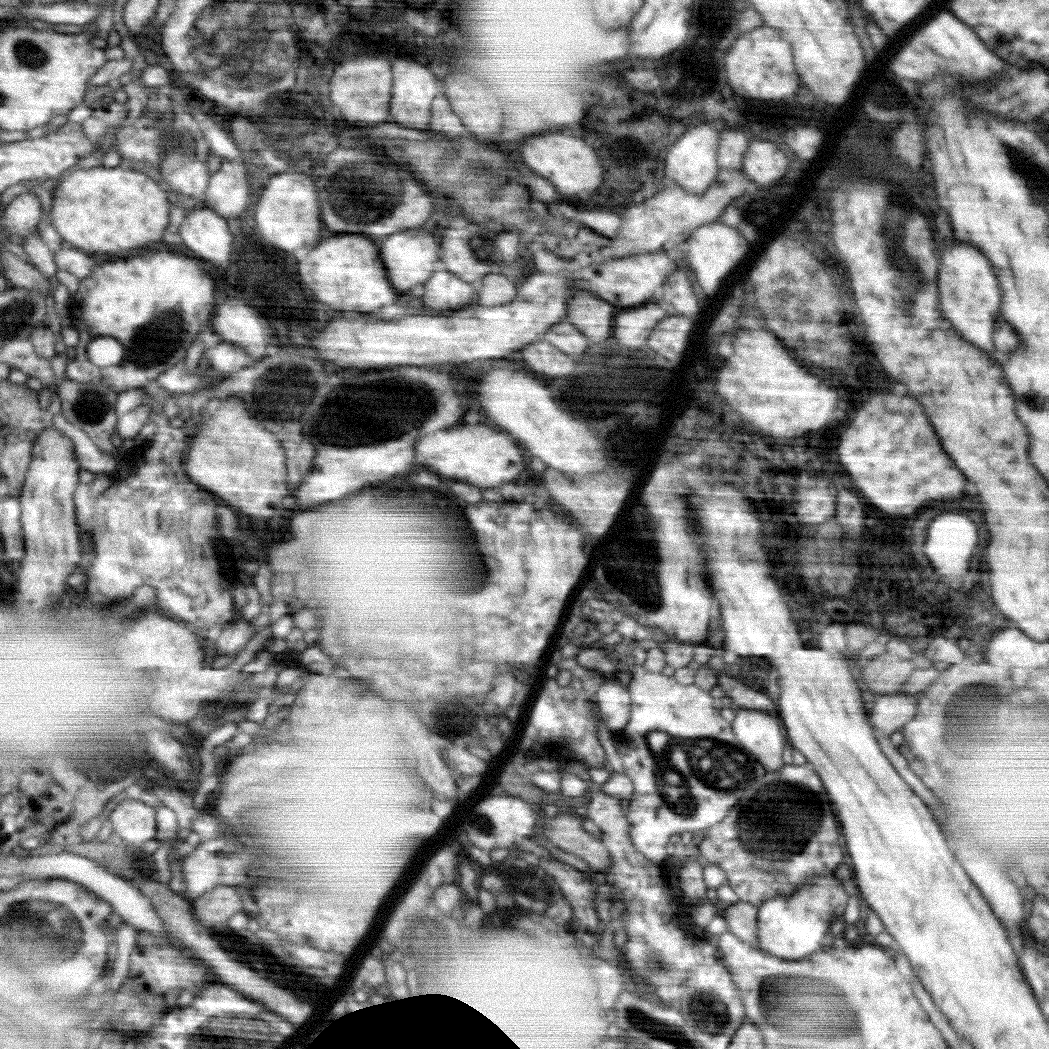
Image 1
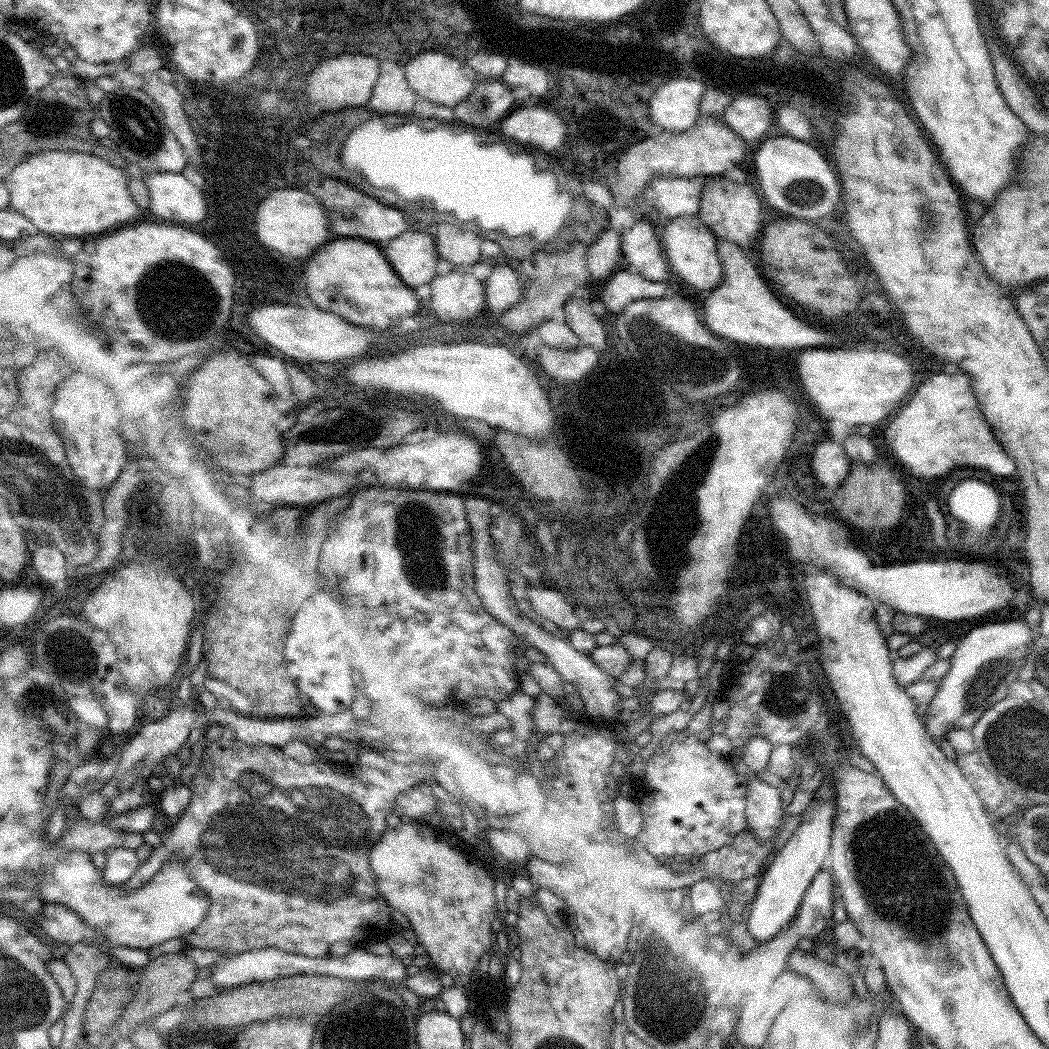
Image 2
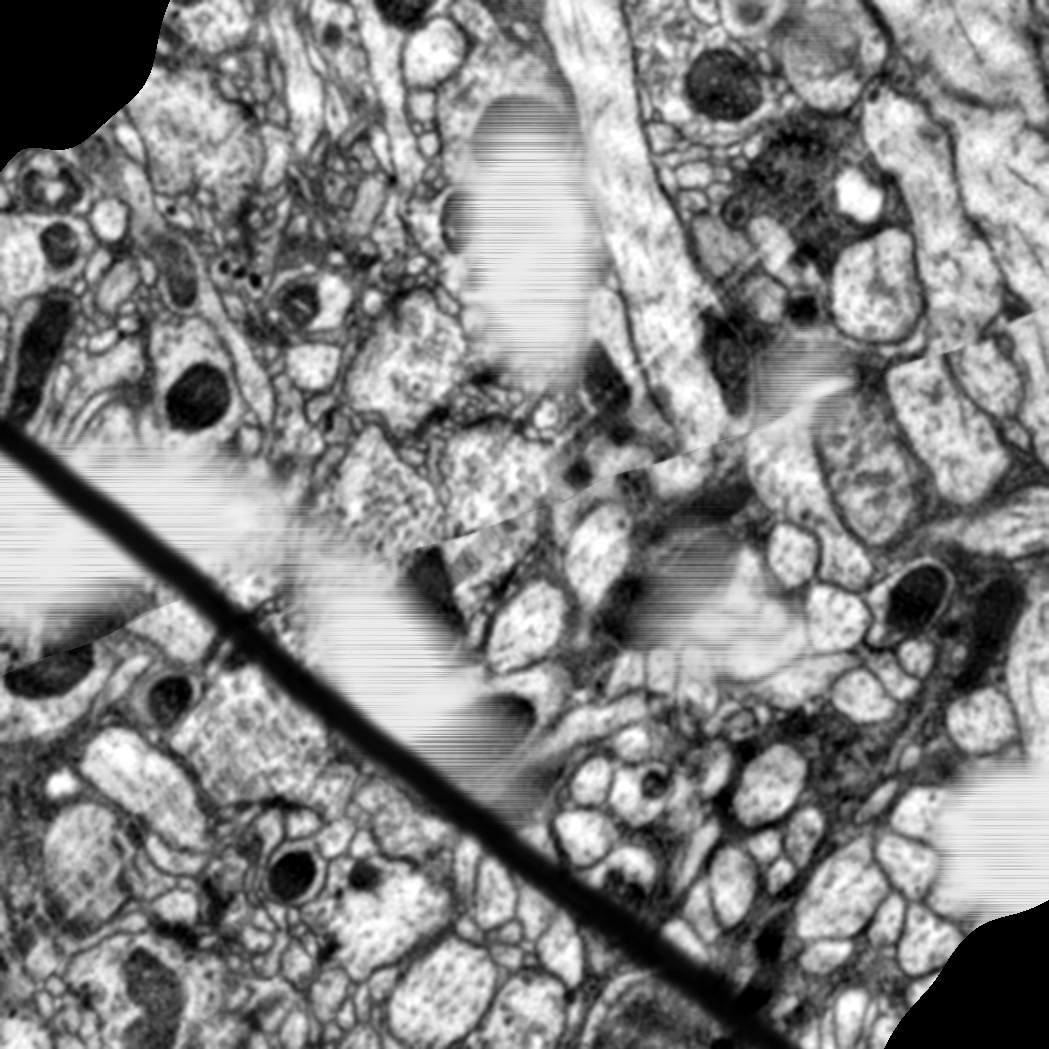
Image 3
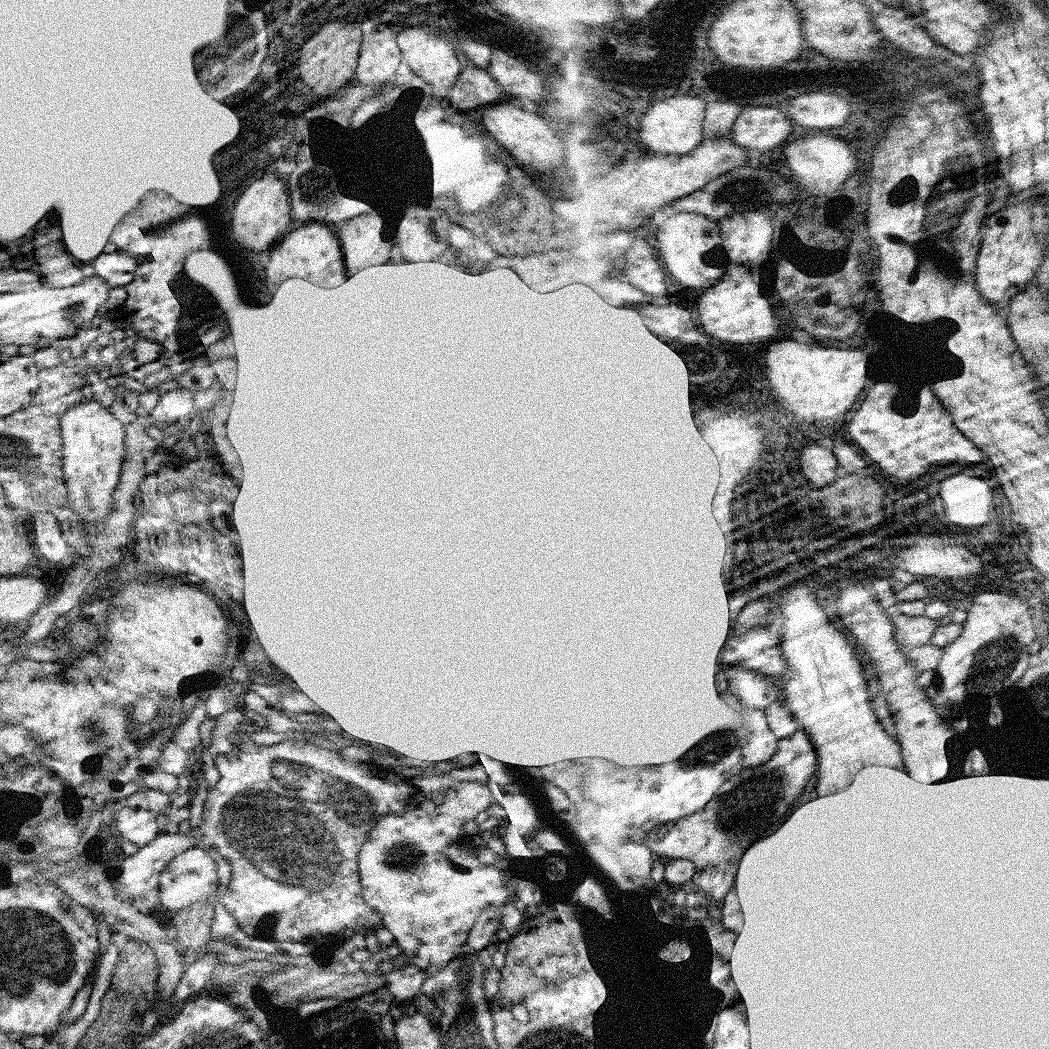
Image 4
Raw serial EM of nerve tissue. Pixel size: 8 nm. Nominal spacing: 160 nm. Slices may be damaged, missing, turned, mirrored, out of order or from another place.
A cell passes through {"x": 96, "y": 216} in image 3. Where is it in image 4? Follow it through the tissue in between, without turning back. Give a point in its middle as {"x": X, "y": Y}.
{"x": 421, "y": 1044}

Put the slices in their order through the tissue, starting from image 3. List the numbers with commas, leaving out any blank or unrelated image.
3, 1, 4, 2

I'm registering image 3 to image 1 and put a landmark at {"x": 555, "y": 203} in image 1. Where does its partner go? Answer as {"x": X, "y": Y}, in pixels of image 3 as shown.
{"x": 740, "y": 768}

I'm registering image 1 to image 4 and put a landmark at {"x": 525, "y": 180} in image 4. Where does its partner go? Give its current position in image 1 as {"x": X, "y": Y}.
{"x": 564, "y": 194}

